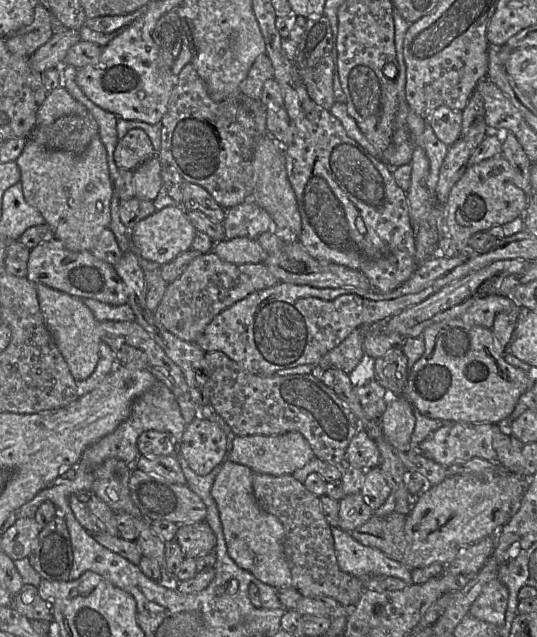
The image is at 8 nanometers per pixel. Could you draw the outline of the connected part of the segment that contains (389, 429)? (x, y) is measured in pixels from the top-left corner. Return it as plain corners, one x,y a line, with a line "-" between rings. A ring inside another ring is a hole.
392,396
381,417
384,439
395,451
407,451
415,427
414,408
403,396

